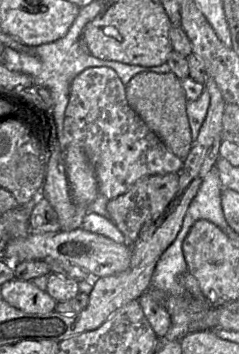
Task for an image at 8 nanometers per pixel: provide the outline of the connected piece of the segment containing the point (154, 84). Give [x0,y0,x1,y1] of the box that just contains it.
[125,72,193,160]

